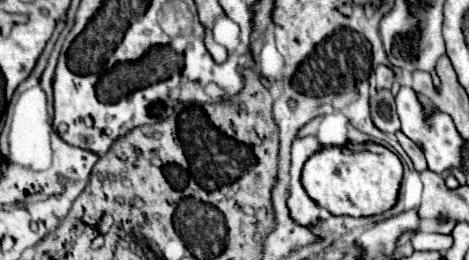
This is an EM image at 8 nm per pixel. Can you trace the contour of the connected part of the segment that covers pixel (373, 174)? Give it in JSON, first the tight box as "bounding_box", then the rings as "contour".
{"bounding_box":[302,142,400,216],"contour":[[[348,142],[344,146],[320,148],[306,160],[302,168],[302,186],[306,194],[334,216],[372,216],[390,210],[396,204],[400,182],[400,158],[374,142]]]}

